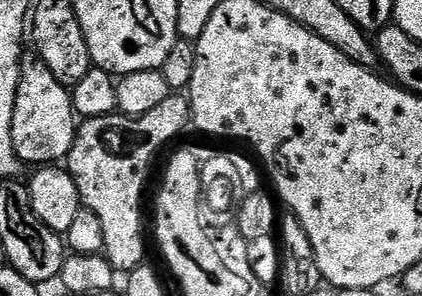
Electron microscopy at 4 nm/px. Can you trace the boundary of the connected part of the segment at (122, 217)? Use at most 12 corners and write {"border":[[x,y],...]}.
{"border":[[172,95],[140,117],[86,118],[65,168],[101,219],[107,262],[143,257],[143,184],[186,125]]}

